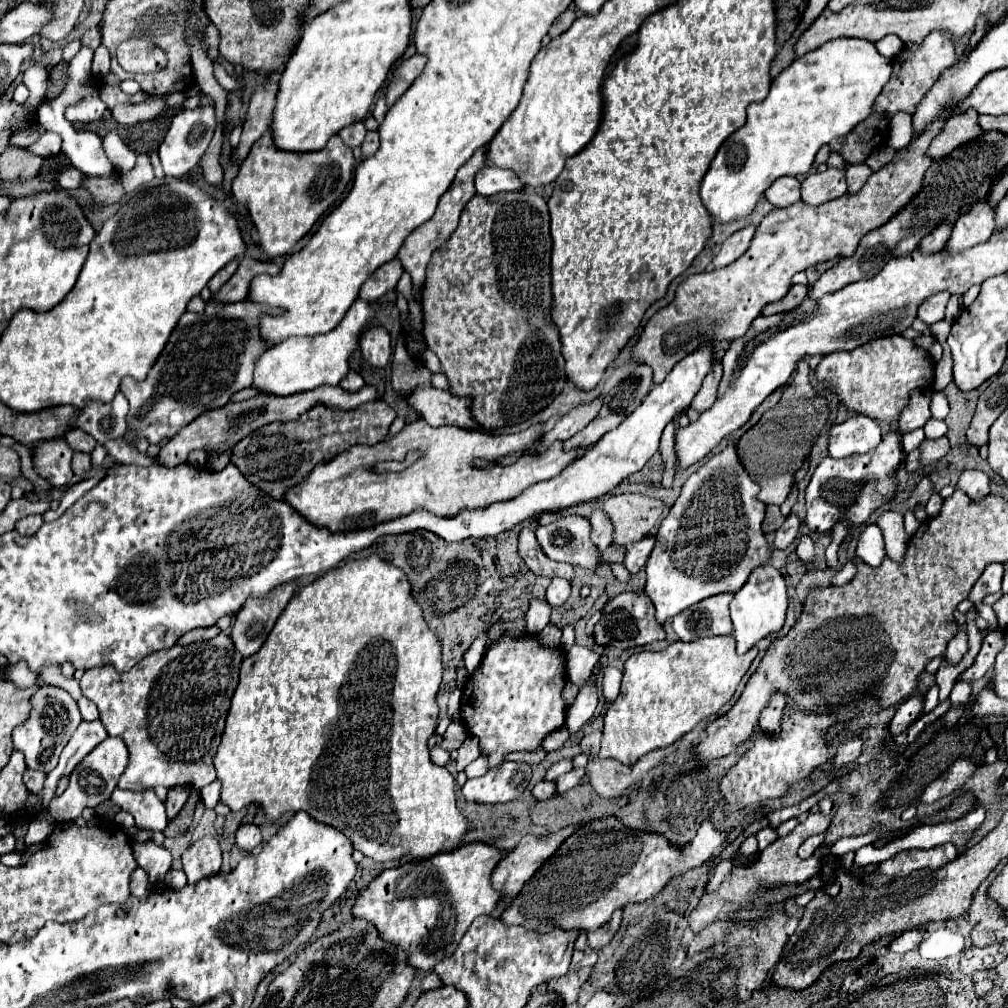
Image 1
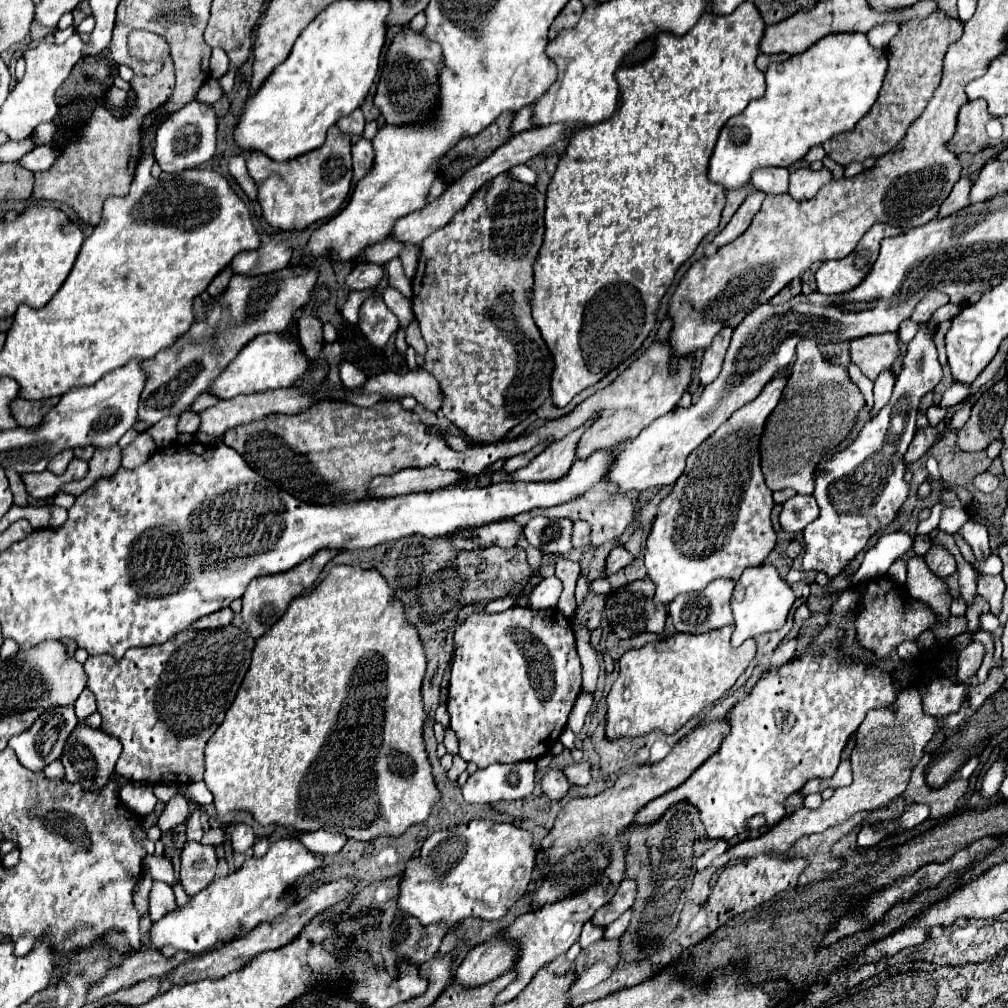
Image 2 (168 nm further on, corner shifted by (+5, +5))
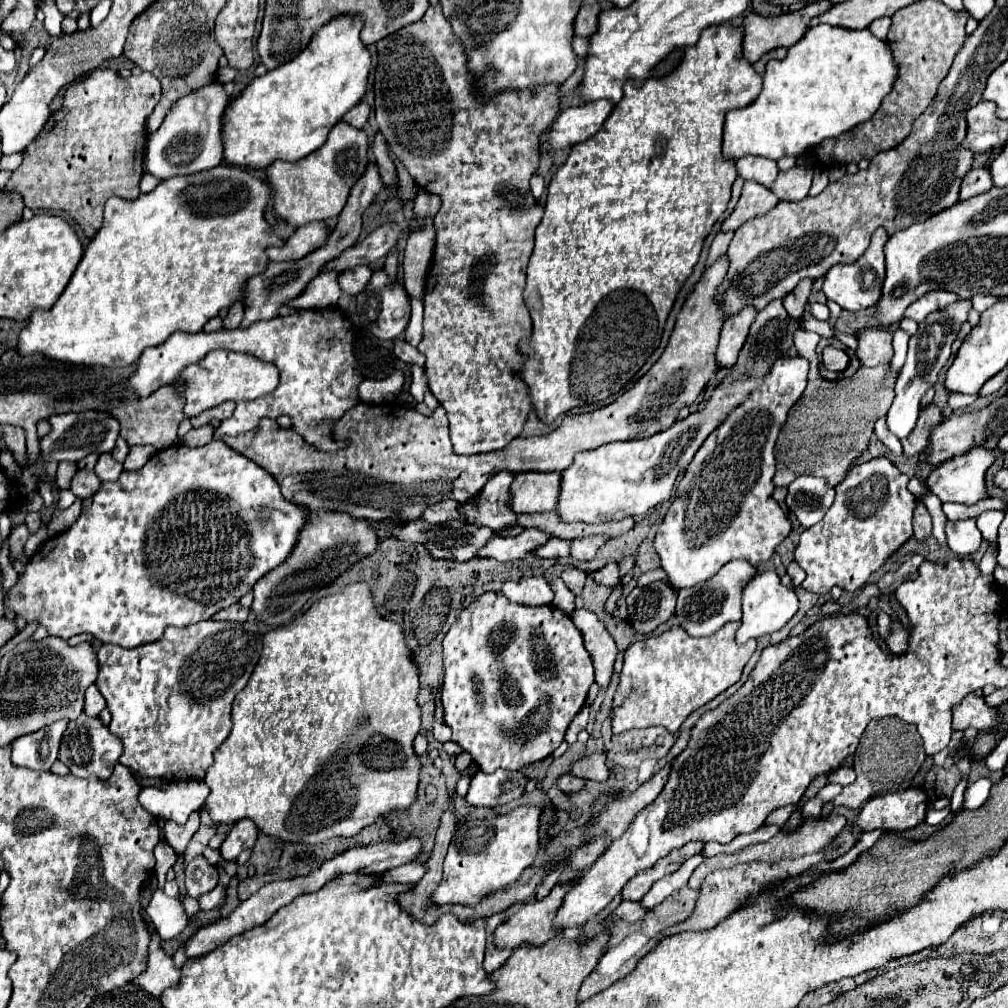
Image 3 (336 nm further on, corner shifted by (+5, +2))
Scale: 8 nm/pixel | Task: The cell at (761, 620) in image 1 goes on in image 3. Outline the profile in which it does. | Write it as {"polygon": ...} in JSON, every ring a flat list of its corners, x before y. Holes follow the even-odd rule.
{"polygon":[[774,571,756,573,742,591,742,625,736,631,736,643,744,645,748,639,758,639,762,635,782,629,792,615,798,611,798,597,794,589,788,589,780,583,780,577]]}

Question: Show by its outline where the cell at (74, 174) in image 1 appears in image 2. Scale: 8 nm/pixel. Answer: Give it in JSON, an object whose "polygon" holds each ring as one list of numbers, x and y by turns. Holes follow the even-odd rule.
{"polygon":[[46,144,46,146,38,146,38,148,30,150,26,156,22,156,22,158,18,160,18,164,20,164,22,168,30,170,30,172,46,170,46,168,52,166,52,162,54,162,54,158,56,158,54,152,56,152,56,150,54,150,50,144]]}

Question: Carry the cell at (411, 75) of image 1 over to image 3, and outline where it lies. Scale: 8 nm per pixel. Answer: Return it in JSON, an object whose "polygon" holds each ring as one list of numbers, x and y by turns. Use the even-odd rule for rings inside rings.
{"polygon":[[428,7,424,17,416,23,410,23,402,27,400,31,388,35,386,39,378,41,378,69,376,69,376,81,374,81,374,93,376,93,376,123,386,137,390,151,396,155,398,161,408,169,412,179,428,193,440,195,444,209,440,209,434,217,434,227,436,227,436,245,434,245,434,255,432,263,426,275,426,289,424,289,424,335,422,341,418,343,418,351,426,357,426,377,428,377,428,387,432,395,438,399,438,403,446,409,448,421,450,421,450,439,454,445,454,451,460,455,474,455,474,453,486,453,486,451,498,451,506,447,512,439,516,439,524,427,524,421,528,413,532,411,532,399,526,383,522,381,520,369,526,361,526,355,518,351,520,341,528,341,532,335,532,321,528,307,524,305,524,287,526,287,526,267,528,259,532,255,534,247,534,231,540,225,544,217,544,207,538,205,538,201,532,195,526,195,530,191,530,177,534,175,538,167,538,145,540,145,540,135,548,131,552,121,558,115,558,85,546,85,538,87,536,95,530,95,528,91,506,91,506,95,498,95,498,99,490,103,478,103,472,93,472,79,466,75,466,55,462,47,458,47,458,39,454,39,452,27,442,15,442,7]]}

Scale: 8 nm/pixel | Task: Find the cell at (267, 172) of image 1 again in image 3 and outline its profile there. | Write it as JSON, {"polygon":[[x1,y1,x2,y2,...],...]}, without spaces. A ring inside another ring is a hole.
{"polygon":[[340,121,332,127,326,143,318,151,310,153,308,157,296,163,274,161,266,169,266,181,272,187,274,211,292,227,302,227,312,221,336,217,344,209,352,185,360,179,360,175,368,165,366,149,368,149,366,133]]}

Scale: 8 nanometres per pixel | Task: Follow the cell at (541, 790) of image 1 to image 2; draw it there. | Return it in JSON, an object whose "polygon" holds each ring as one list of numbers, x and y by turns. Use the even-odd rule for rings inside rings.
{"polygon":[[548,770,544,776,542,776,542,780,540,780,540,784,542,784,542,792,550,798,550,800,562,800,566,794,568,794,568,790,570,790,570,780,566,780,566,776,564,776,564,772,562,770]]}

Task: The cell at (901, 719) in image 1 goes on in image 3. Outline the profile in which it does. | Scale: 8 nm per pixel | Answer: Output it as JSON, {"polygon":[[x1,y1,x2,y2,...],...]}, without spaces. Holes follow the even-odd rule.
{"polygon":[[970,693,962,699,960,705,952,707,952,729,965,731,966,729,977,729,986,731,992,727,1000,727,1002,731,1006,725,1000,725,1000,717,994,709,990,709,982,697,976,693]]}

